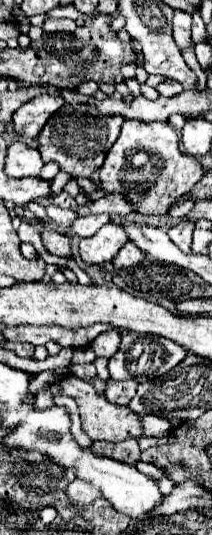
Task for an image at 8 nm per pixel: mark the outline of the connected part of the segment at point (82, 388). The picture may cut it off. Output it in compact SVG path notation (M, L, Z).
M68 376L68 382L58 382L52 386L56 396L58 394L68 394L76 400L80 408L80 420L82 420L82 430L92 438L92 440L104 440L104 442L122 442L128 438L140 438L142 436L142 422L140 418L130 410L130 408L120 408L116 404L108 404L102 396L96 394L92 384L86 380L80 380L76 376Z

